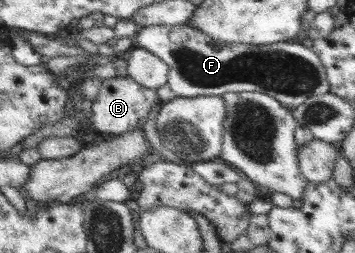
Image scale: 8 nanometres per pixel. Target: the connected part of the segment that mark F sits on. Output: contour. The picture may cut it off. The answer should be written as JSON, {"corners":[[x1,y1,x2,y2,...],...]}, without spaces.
{"corners":[[186,25,142,27,137,30,137,34,138,47,151,51,168,64,170,68,168,85,177,97,224,97,229,93,261,91,276,98,284,107,294,110,316,95,331,92,326,67,320,61,319,55,303,43,278,42,266,46,224,44]]}

